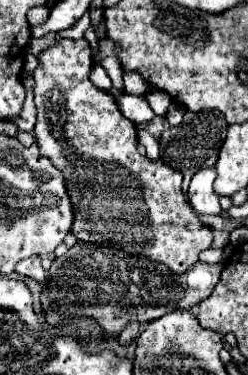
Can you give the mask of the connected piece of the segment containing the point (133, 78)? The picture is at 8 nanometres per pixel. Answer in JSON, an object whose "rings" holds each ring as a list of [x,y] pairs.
{"rings":[[[136,71],[126,72],[123,75],[124,88],[130,95],[144,95],[147,91],[148,83]]]}

